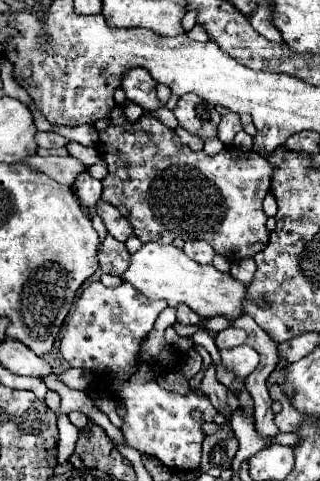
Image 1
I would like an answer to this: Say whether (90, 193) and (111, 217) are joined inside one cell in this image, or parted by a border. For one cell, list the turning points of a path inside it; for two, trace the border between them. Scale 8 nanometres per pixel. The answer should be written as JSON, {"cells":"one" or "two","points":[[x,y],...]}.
{"cells":"two","points":[[102,200],[100,200],[97,203],[97,213],[101,216],[101,219],[103,220],[103,223],[105,224],[105,227],[107,228],[108,232]]}

